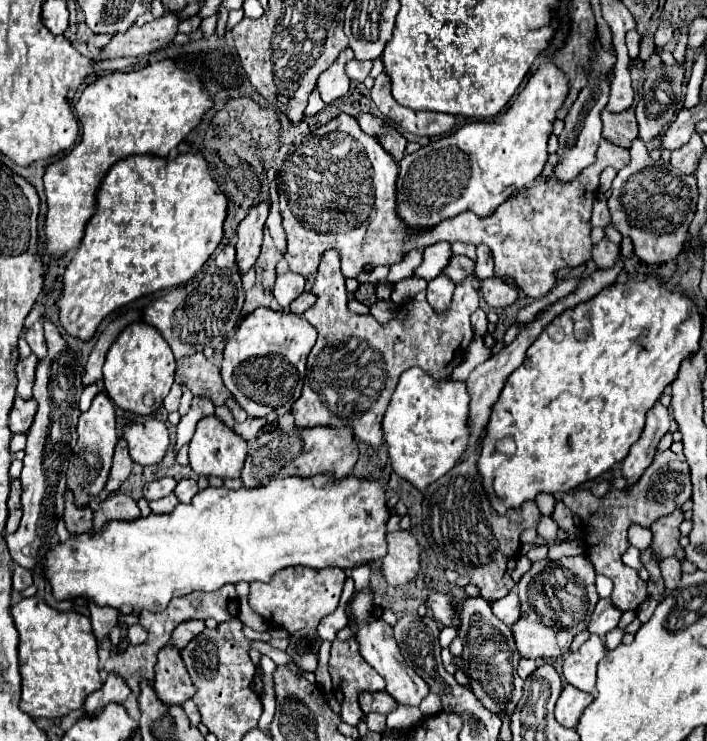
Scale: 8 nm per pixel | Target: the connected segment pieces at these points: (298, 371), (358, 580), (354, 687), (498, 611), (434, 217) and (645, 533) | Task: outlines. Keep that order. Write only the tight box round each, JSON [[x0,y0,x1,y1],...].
[[221,307,317,417],[351,565,369,591],[329,637,385,725],[493,589,521,627],[397,59,567,231],[629,525,651,549]]

